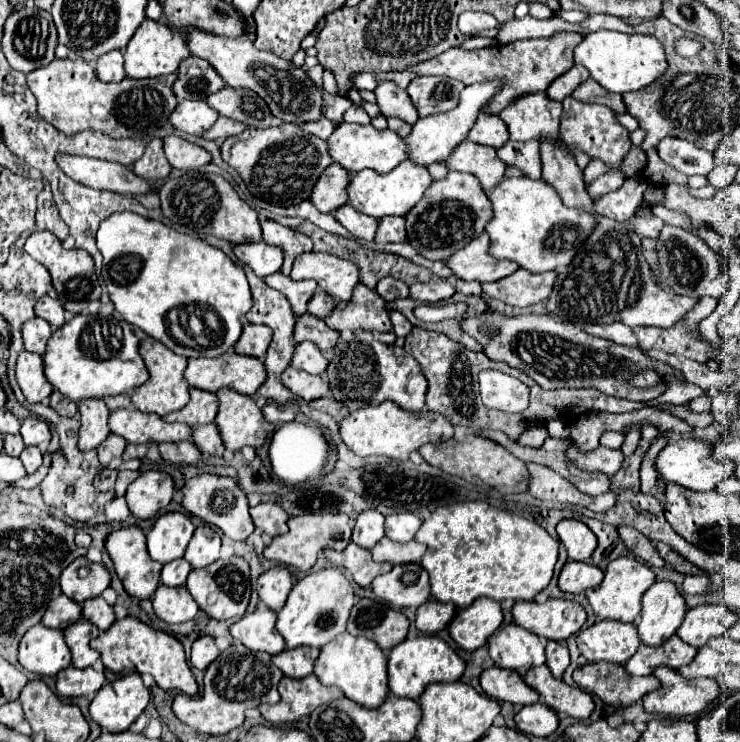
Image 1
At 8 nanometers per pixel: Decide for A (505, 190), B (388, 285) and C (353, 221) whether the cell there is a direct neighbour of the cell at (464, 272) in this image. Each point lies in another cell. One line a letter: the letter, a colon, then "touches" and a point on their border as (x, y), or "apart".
A: touches (498, 258)
B: apart
C: apart

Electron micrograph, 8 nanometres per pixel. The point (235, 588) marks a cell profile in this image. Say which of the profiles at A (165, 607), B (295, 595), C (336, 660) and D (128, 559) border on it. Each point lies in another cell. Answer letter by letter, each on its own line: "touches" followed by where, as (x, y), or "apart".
A: touches (192, 597)
B: apart
C: apart
D: apart

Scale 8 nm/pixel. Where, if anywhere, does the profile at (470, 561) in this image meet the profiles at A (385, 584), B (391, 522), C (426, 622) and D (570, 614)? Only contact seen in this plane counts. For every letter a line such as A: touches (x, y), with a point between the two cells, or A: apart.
A: touches (428, 577)
B: touches (418, 529)
C: touches (446, 602)
D: touches (524, 600)

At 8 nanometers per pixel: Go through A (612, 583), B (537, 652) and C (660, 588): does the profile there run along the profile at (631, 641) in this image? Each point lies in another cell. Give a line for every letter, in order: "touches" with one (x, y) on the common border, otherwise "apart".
A: touches (616, 620)
B: apart
C: touches (637, 633)

